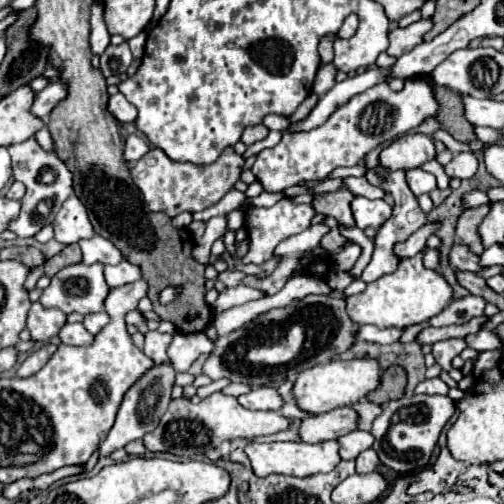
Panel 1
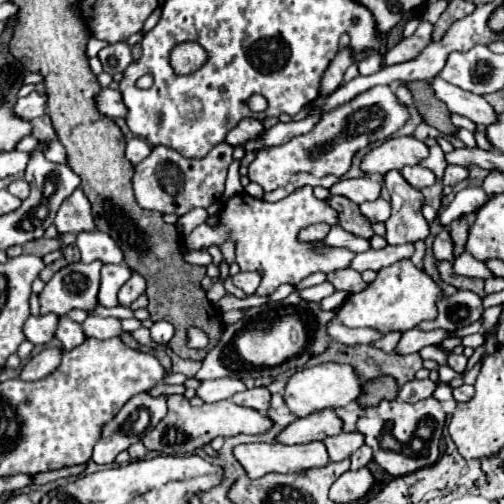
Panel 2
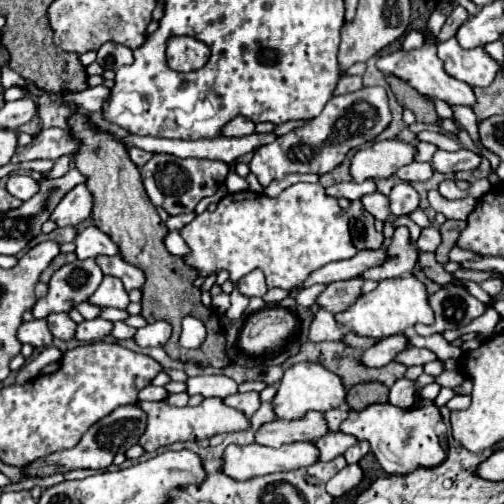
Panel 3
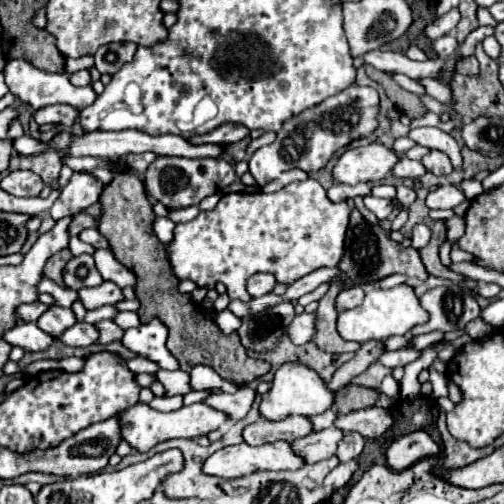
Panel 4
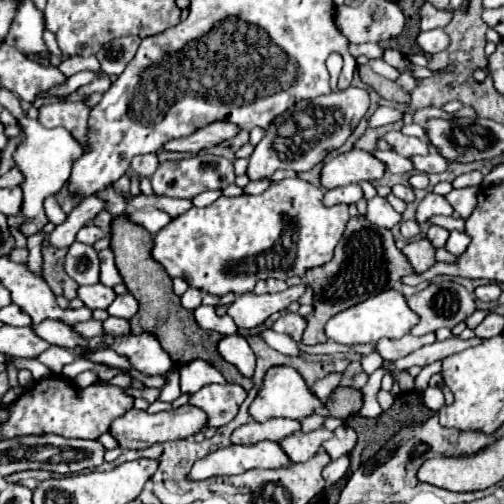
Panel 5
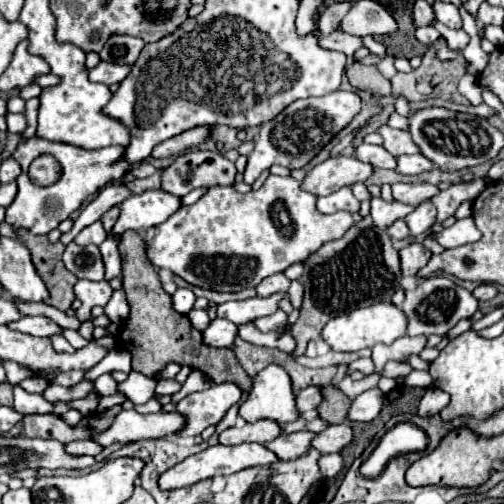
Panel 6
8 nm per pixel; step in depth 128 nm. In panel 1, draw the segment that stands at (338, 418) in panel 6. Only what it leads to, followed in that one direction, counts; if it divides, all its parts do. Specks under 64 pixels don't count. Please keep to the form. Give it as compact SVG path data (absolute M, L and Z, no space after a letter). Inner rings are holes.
M396 366L386 368L382 372L380 386L368 394L368 400L376 404L386 404L388 400L396 400L404 396L406 384L408 384L408 374L404 372L404 368L396 368Z

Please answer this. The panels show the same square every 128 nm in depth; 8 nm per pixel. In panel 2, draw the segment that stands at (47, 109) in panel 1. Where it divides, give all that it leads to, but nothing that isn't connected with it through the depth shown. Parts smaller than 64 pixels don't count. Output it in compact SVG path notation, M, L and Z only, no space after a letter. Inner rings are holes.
M32 92L24 98L18 98L16 104L14 104L14 112L24 118L24 120L34 120L34 118L40 118L44 116L46 112L46 96L44 92Z

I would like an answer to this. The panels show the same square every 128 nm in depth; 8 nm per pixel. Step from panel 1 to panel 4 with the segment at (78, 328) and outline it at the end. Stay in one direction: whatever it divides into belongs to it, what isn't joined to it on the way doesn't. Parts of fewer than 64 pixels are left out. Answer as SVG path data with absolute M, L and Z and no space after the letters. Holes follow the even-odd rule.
M50 306L36 322L44 332L48 332L50 336L58 338L60 332L68 330L70 326L76 324L76 318L74 318L74 312L70 308L60 308L60 306Z

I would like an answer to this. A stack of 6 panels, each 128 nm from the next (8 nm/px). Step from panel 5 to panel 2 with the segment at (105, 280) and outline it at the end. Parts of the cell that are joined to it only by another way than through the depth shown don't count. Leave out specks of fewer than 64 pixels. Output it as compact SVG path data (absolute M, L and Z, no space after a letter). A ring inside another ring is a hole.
M134 272L132 278L120 288L118 302L120 302L122 306L128 306L128 304L132 304L140 294L144 294L144 290L146 290L146 280L144 280L138 272Z

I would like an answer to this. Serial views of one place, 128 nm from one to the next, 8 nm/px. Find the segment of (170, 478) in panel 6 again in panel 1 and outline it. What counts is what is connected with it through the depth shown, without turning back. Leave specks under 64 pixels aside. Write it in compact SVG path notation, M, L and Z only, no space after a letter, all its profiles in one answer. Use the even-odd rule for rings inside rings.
M336 440L320 442L320 444L306 444L306 442L272 442L272 444L248 444L246 454L252 462L252 470L256 476L268 474L284 474L284 476L314 476L318 472L332 472L336 464L340 464L340 444Z

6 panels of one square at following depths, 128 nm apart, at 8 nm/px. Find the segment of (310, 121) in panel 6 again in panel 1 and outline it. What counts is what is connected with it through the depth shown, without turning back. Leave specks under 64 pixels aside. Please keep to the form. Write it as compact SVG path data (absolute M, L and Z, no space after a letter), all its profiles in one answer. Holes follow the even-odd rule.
M418 76L418 78L408 78L404 80L404 88L400 92L394 92L388 82L380 82L372 88L368 88L362 94L356 94L348 104L342 104L340 108L336 108L336 112L332 112L332 116L320 124L320 128L312 128L312 132L282 132L282 140L278 146L270 148L270 150L262 150L256 156L256 162L252 166L252 172L256 174L258 182L264 186L266 192L280 192L288 186L294 186L302 180L324 180L334 168L338 166L354 166L358 164L370 150L374 150L378 144L394 140L402 134L406 134L408 130L418 128L424 120L436 116L438 112L438 100L434 96L434 88L428 76Z

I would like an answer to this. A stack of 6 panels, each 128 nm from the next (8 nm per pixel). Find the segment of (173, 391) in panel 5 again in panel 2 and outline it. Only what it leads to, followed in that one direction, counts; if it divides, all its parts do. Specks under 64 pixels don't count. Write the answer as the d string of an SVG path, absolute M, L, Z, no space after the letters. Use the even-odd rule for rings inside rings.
M218 378L218 380L208 380L202 382L202 386L198 388L198 396L204 402L218 402L218 400L226 400L232 398L236 392L244 392L246 386L242 380L232 380L232 378Z

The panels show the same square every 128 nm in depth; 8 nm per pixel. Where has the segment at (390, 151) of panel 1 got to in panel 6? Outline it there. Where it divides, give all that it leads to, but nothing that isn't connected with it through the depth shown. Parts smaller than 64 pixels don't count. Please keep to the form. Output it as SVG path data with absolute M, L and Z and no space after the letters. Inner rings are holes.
M334 156L314 166L310 174L304 178L302 188L316 196L326 196L342 186L366 182L372 174L374 174L372 164L360 162L354 156Z

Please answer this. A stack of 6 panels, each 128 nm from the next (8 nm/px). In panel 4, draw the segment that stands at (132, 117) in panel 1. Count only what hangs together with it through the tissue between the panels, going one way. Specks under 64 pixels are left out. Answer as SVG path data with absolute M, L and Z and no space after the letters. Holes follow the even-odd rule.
M8 60L6 62L6 70L4 70L4 78L6 84L10 88L10 92L14 96L18 96L24 104L30 104L32 108L40 110L46 106L54 106L54 104L68 104L72 108L84 110L86 106L90 106L96 100L96 92L92 90L92 86L84 86L84 88L76 88L70 84L66 74L48 74L42 72L38 68L34 68L30 62L26 60Z

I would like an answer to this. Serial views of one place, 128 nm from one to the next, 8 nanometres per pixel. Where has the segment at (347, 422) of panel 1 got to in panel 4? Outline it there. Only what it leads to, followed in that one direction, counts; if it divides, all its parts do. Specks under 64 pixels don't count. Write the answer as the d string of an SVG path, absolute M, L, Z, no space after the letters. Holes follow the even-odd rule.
M288 416L284 420L264 420L250 424L244 428L244 442L250 446L260 446L266 442L292 442L296 438L304 438L312 432L312 422L306 416Z

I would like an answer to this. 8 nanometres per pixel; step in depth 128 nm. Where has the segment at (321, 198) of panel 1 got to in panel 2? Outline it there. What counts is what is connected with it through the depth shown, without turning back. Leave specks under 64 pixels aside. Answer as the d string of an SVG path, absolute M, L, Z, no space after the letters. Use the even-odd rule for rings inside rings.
M330 194L326 198L326 204L338 212L338 224L346 232L350 232L354 236L362 236L362 238L372 238L374 236L374 232L370 228L370 222L360 214L356 202L352 202L344 196L332 196Z

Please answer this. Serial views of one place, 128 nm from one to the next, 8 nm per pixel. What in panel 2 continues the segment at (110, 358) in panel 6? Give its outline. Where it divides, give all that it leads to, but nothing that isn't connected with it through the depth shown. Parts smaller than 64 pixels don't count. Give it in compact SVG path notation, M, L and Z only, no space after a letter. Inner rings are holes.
M156 322L152 328L150 328L150 332L152 332L152 340L156 340L156 342L164 342L164 344L168 344L168 340L172 340L172 336L174 336L174 328L172 328L172 324L168 324L168 322Z

